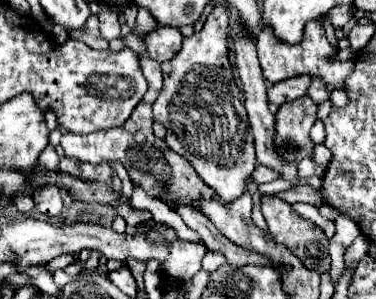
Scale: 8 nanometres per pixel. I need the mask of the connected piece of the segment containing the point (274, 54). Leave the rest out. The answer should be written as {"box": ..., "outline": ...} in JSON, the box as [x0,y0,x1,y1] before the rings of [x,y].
{"box":[256,21,355,89],"outline":[[[310,21],[306,25],[304,41],[300,41],[300,45],[284,45],[282,41],[276,41],[276,37],[272,37],[272,33],[268,33],[268,29],[262,29],[256,39],[256,47],[258,47],[258,57],[260,57],[264,77],[270,83],[280,83],[284,79],[290,79],[296,75],[310,75],[310,77],[322,79],[326,85],[344,89],[344,77],[348,77],[355,67],[353,61],[338,61],[336,59],[338,49],[334,49],[328,43],[322,21]]]}

